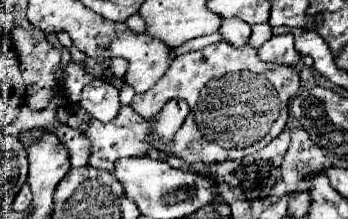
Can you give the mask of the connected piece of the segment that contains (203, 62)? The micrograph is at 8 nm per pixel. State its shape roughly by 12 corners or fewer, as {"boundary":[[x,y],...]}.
{"boundary":[[220,41],[175,57],[131,107],[187,101],[155,147],[211,165],[285,129],[295,67]]}

